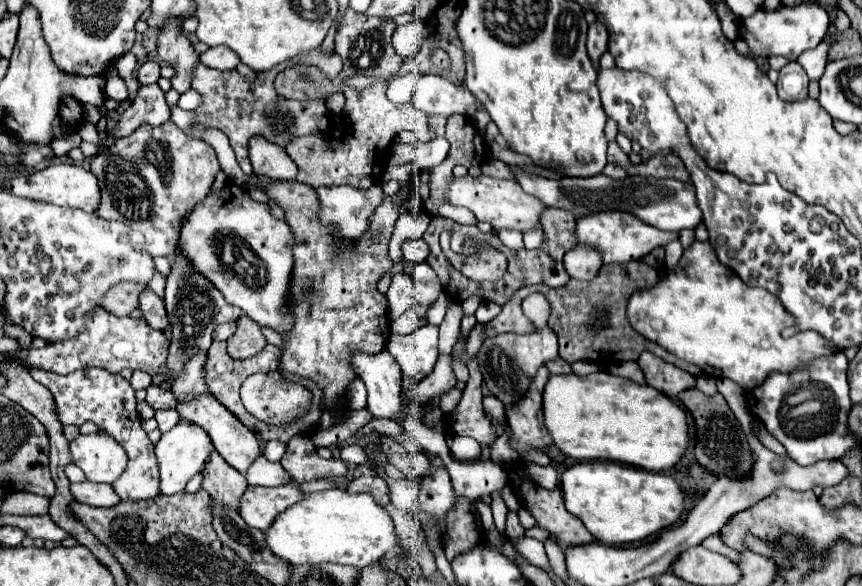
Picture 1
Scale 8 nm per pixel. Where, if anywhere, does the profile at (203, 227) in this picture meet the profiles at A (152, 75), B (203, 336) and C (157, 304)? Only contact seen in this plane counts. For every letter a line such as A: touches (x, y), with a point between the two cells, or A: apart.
A: apart
B: touches (209, 283)
C: apart

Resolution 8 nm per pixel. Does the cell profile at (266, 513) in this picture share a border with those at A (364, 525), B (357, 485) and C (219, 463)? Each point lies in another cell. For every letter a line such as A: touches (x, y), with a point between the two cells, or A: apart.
A: touches (283, 510)
B: apart
C: touches (240, 497)

